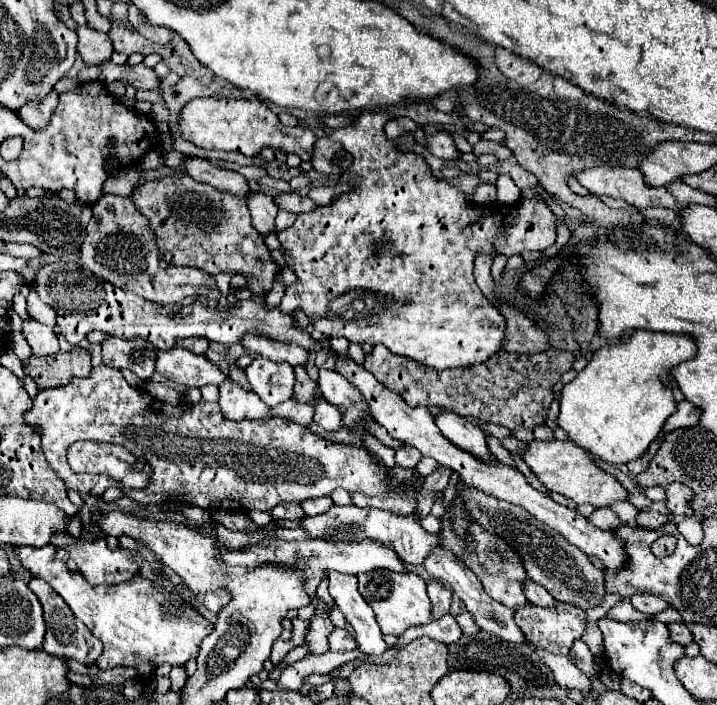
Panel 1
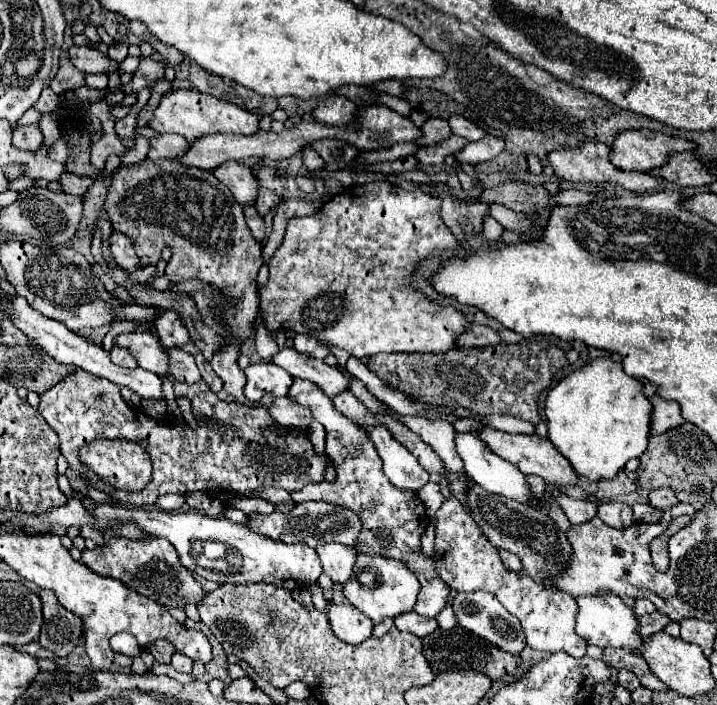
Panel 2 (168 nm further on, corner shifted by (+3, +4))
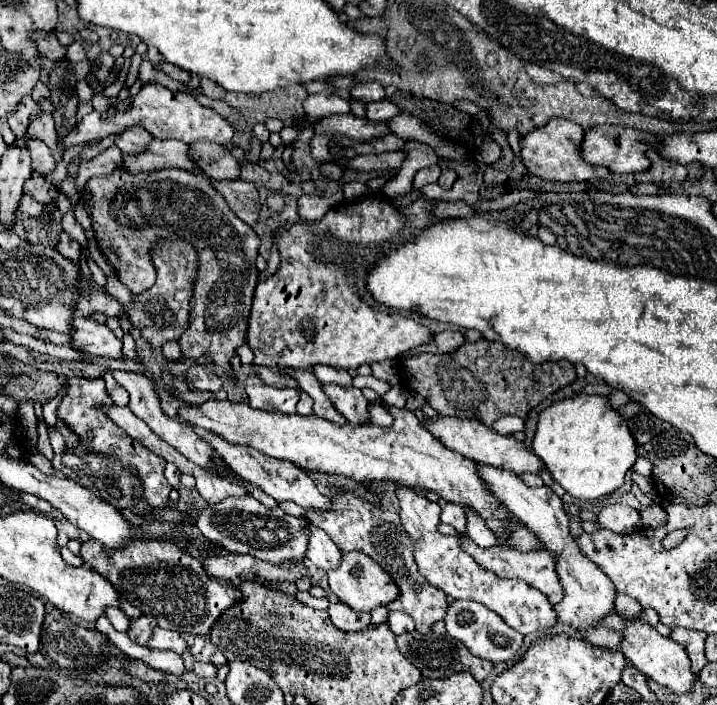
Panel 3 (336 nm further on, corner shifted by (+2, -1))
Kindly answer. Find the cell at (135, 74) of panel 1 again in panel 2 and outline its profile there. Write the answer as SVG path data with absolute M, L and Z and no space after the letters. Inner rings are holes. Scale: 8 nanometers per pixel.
M71 46L69 48L69 60L81 72L89 72L89 74L117 72L117 62L109 60L99 50L91 50L87 46Z

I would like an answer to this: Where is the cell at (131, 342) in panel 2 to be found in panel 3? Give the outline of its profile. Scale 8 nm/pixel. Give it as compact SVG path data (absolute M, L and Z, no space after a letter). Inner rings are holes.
M76 317L74 325L74 345L82 351L106 357L106 359L122 359L122 341L102 323L96 323L88 317Z

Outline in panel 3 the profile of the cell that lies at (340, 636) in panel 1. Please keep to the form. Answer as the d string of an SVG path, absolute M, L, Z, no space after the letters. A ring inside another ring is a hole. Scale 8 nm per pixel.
M332 603L328 613L330 613L330 619L332 619L332 625L338 627L340 631L344 631L344 633L364 631L364 629L368 629L372 625L370 623L370 615L356 613L344 603Z

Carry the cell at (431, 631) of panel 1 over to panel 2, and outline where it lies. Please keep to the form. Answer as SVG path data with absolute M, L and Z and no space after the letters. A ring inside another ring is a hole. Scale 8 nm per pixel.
M405 612L405 614L399 614L395 618L395 626L399 630L411 632L411 634L423 638L423 636L431 634L431 630L437 628L437 622L435 622L435 618L423 618L423 616L415 614L415 612Z

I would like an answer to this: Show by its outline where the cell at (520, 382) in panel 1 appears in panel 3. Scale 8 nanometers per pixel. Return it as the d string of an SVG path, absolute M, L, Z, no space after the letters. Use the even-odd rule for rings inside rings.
M464 343L460 349L448 353L448 355L436 355L436 353L418 353L410 355L402 361L402 371L410 375L410 389L418 395L422 395L440 415L456 415L456 417L470 417L474 413L480 415L480 421L486 425L492 425L498 417L504 415L516 415L526 419L526 415L546 399L552 391L572 383L576 379L576 369L568 361L556 361L556 363L530 363L526 355L520 355L520 351L506 349L500 343Z

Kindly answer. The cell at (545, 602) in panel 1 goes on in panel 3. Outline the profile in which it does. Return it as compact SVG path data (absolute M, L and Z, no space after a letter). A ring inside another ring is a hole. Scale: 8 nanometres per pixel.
M464 507L464 515L466 515L466 535L476 541L478 547L498 547L498 539L492 533L492 529L486 525L486 521L472 509L472 507Z

